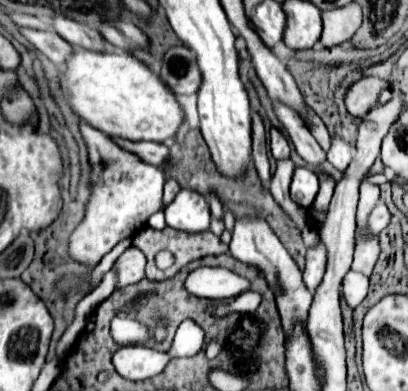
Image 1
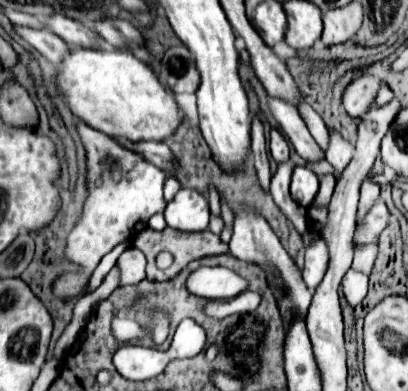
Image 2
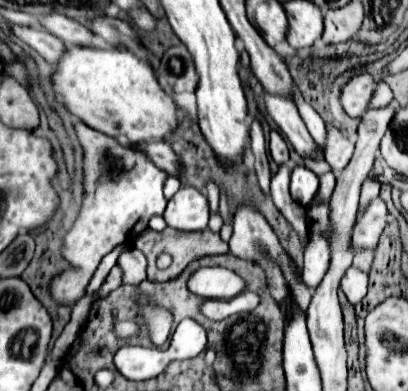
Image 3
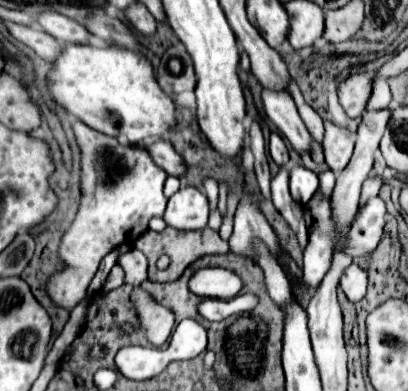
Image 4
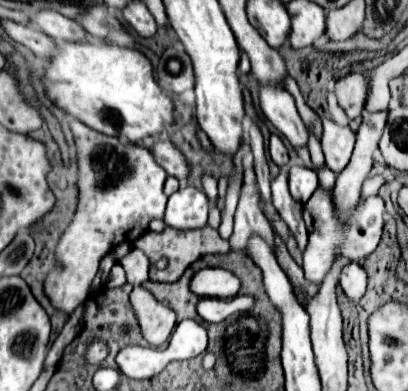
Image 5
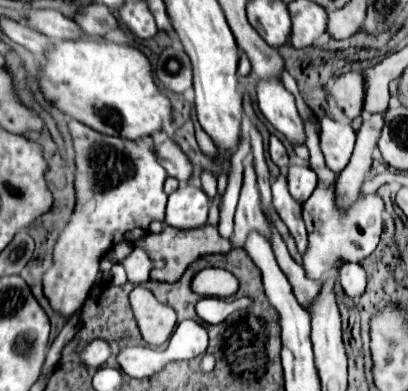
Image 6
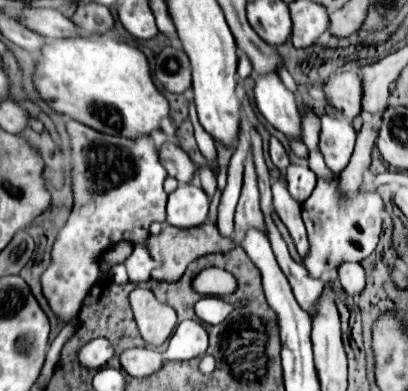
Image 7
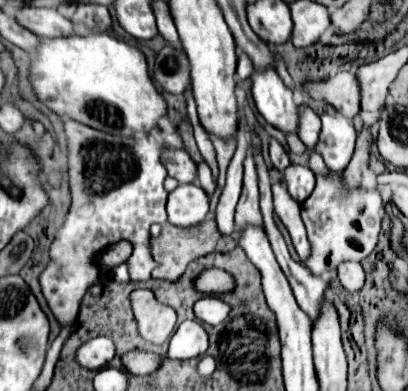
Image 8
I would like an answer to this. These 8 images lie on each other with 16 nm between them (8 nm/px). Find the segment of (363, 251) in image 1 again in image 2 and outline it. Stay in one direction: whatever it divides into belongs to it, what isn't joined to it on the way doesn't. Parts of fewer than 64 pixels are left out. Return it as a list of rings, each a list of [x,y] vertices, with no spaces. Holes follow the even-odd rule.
[[[376,244],[374,246],[362,246],[356,250],[354,254],[354,268],[364,272],[364,274],[370,274],[372,270],[372,264],[374,264],[374,258],[376,258]]]

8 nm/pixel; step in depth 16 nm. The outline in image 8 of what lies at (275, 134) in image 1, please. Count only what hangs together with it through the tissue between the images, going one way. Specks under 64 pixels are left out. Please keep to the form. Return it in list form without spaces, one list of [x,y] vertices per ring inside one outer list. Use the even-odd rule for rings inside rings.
[[[272,140],[272,142],[270,142],[270,160],[272,160],[274,168],[280,170],[280,172],[284,172],[284,170],[290,166],[288,154],[284,152],[284,146],[282,146],[278,140]]]

